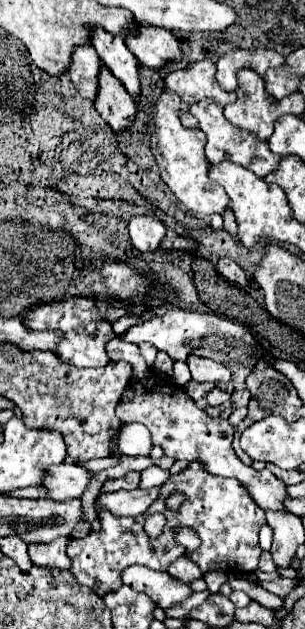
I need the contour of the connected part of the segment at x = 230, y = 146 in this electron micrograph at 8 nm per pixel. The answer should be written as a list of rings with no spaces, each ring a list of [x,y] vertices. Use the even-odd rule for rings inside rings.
[[[203,98],[201,102],[195,102],[189,112],[197,118],[199,128],[201,128],[201,130],[205,132],[205,136],[207,136],[205,158],[207,158],[209,164],[219,164],[221,158],[223,158],[223,154],[229,154],[229,158],[231,158],[235,164],[239,164],[239,166],[251,170],[251,172],[253,172],[255,176],[259,176],[259,178],[263,178],[265,174],[269,174],[269,172],[273,172],[273,170],[277,168],[277,164],[279,164],[281,158],[277,158],[277,154],[273,154],[273,152],[269,150],[267,142],[261,142],[261,140],[253,138],[251,132],[233,126],[233,124],[223,116],[223,106],[221,106],[221,104],[215,104],[213,100]]]

